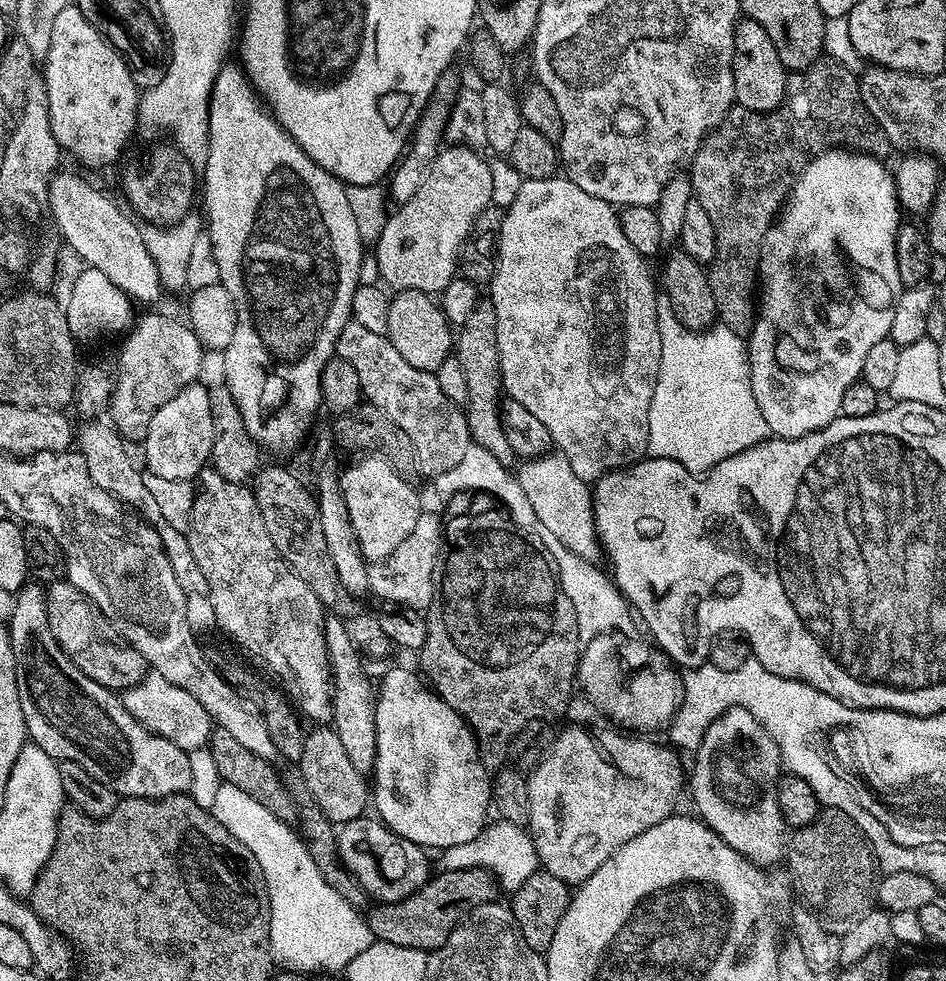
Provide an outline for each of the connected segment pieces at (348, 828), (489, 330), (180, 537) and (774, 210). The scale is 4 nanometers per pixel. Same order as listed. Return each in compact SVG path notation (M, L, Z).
M368 814L339 825L336 850L348 872L354 874L356 881L364 887L373 901L381 904L393 904L406 898L411 892L418 891L430 879L429 853L419 844L396 836L384 827L384 823L379 818L373 818Z
M481 298L478 306L474 306L470 318L466 318L466 322L459 325L454 336L454 356L462 366L462 374L466 374L466 415L474 443L490 450L490 454L494 454L494 458L498 458L501 464L511 465L514 455L510 442L506 442L506 434L502 434L500 421L502 385L498 358L498 318L494 314L491 299Z
M92 418L78 428L78 451L84 457L86 466L90 470L90 478L115 496L121 504L129 509L138 510L139 515L147 523L152 525L152 529L162 538L162 546L170 558L170 566L174 566L174 574L182 586L184 595L187 596L186 618L194 630L208 628L217 623L215 614L212 613L212 596L208 592L208 583L202 574L202 570L194 562L194 554L190 550L190 542L185 533L174 530L170 522L166 522L162 510L158 510L158 501L150 494L150 486L146 486L144 481L145 473L136 469L136 464L132 461L132 456L128 453L129 445L123 436L116 431L115 427L107 419Z
M827 58L821 59L819 62L804 68L801 72L792 72L788 78L788 87L784 94L784 103L781 107L774 109L772 112L751 112L739 106L733 107L732 111L724 117L724 121L715 128L714 131L700 144L700 149L696 151L695 156L690 161L690 179L692 181L692 191L694 198L698 202L702 202L702 206L706 210L706 214L710 214L710 222L714 222L714 234L716 235L716 253L712 259L712 263L707 265L708 285L714 294L714 302L716 303L716 315L719 323L724 324L730 330L734 330L739 336L747 337L752 331L752 321L756 319L758 311L758 269L760 266L760 251L762 250L762 242L766 238L768 228L776 219L778 213L783 209L784 201L788 198L788 191L792 189L792 184L803 172L808 165L811 157L818 156L822 152L828 151L830 148L845 147L854 152L866 152L869 156L877 158L887 157L890 152L890 145L886 134L882 130L882 126L874 118L874 114L870 114L870 110L866 106L866 102L862 102L862 94L860 93L860 82L857 73L851 72L849 65L844 62L837 62Z

